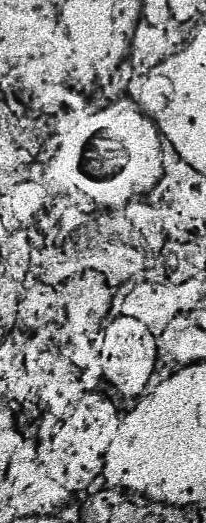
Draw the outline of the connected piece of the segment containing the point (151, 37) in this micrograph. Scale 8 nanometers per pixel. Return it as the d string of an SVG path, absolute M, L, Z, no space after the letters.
M139 23L135 29L133 49L129 55L129 65L133 69L135 77L145 75L161 57L163 41L159 37L159 31L149 27L147 23Z

